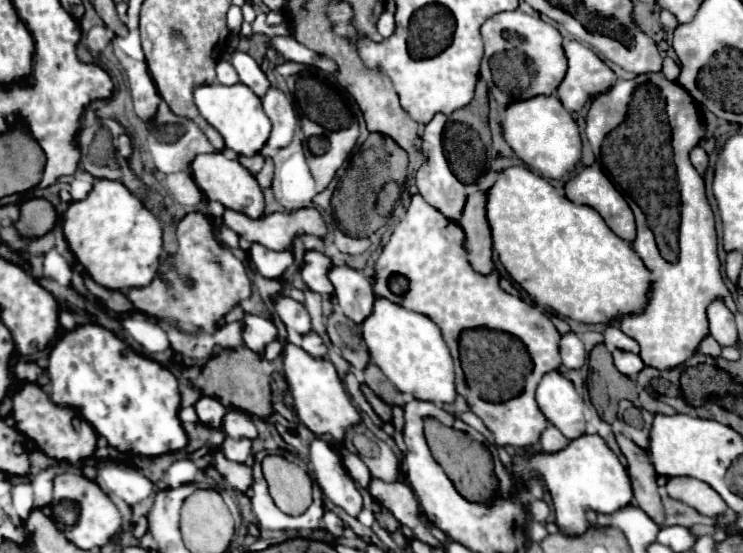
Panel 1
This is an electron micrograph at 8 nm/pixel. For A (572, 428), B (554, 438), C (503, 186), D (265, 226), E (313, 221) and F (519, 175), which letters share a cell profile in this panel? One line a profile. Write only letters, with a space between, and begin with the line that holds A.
A
B
C F
D E

